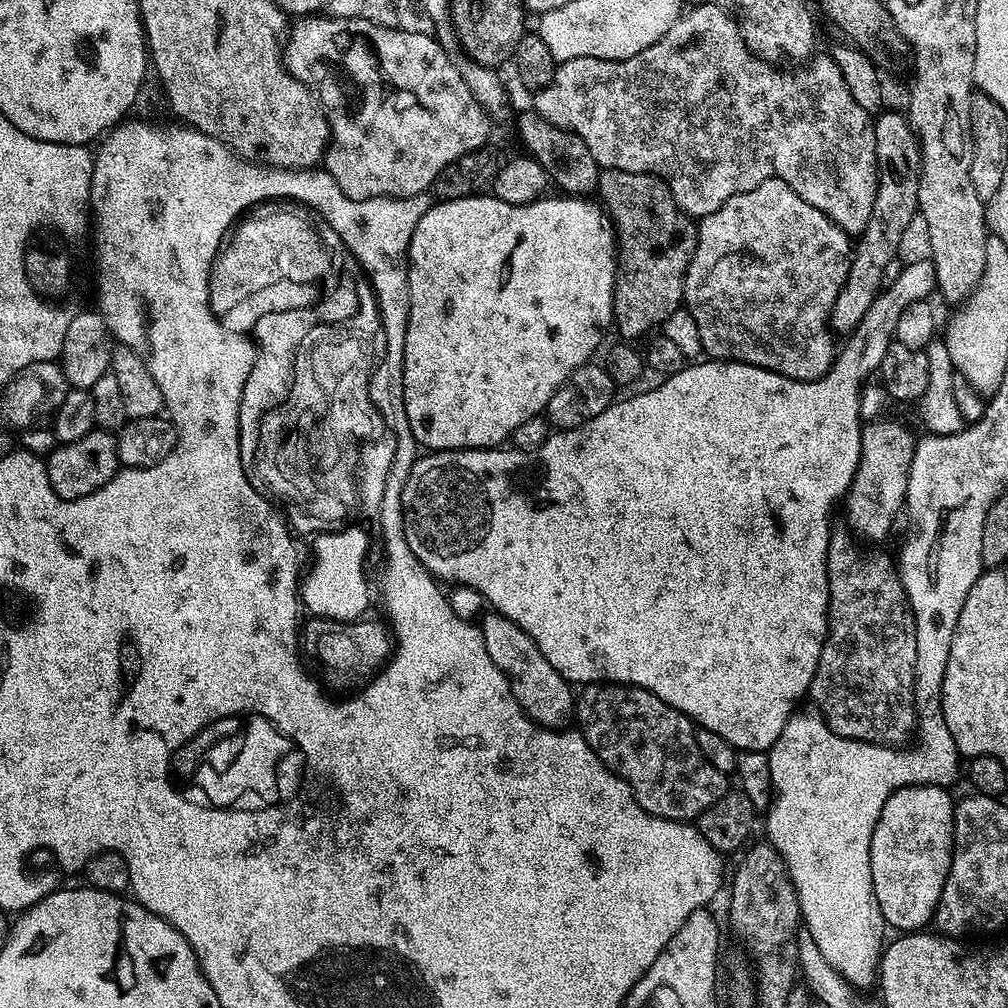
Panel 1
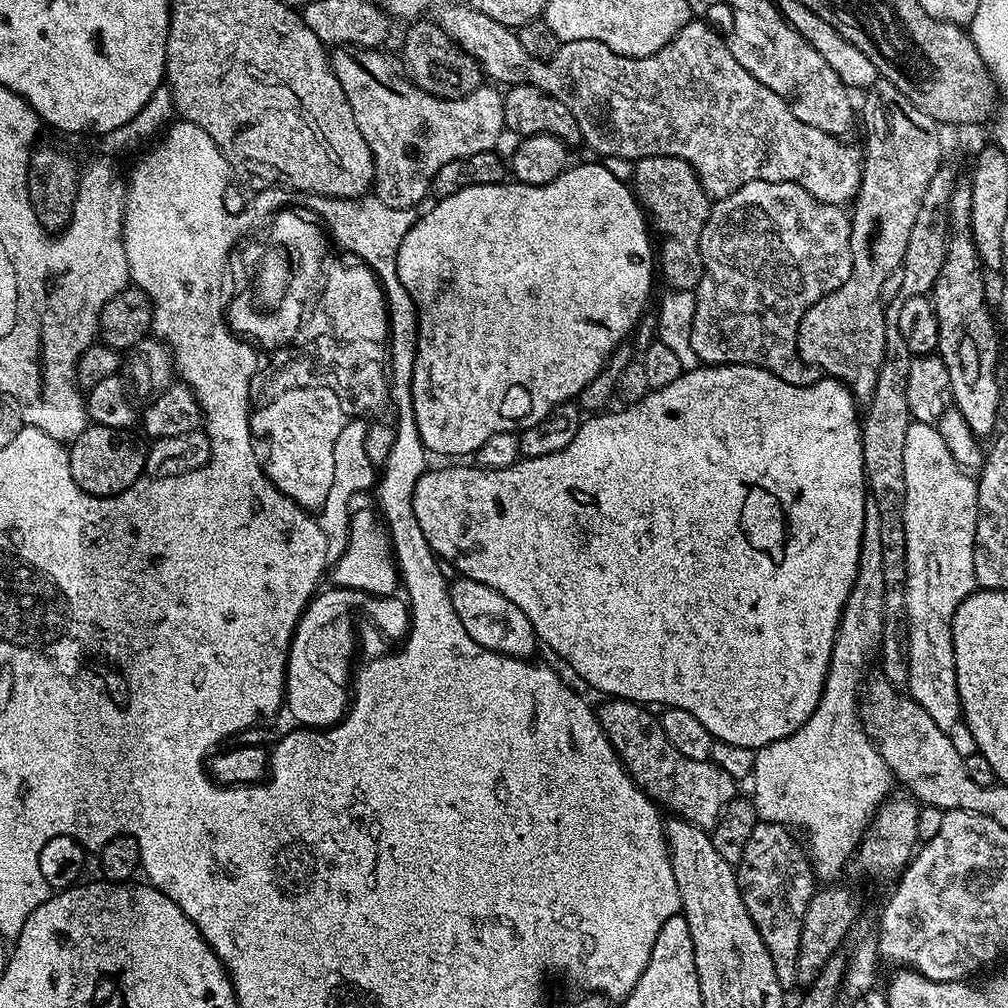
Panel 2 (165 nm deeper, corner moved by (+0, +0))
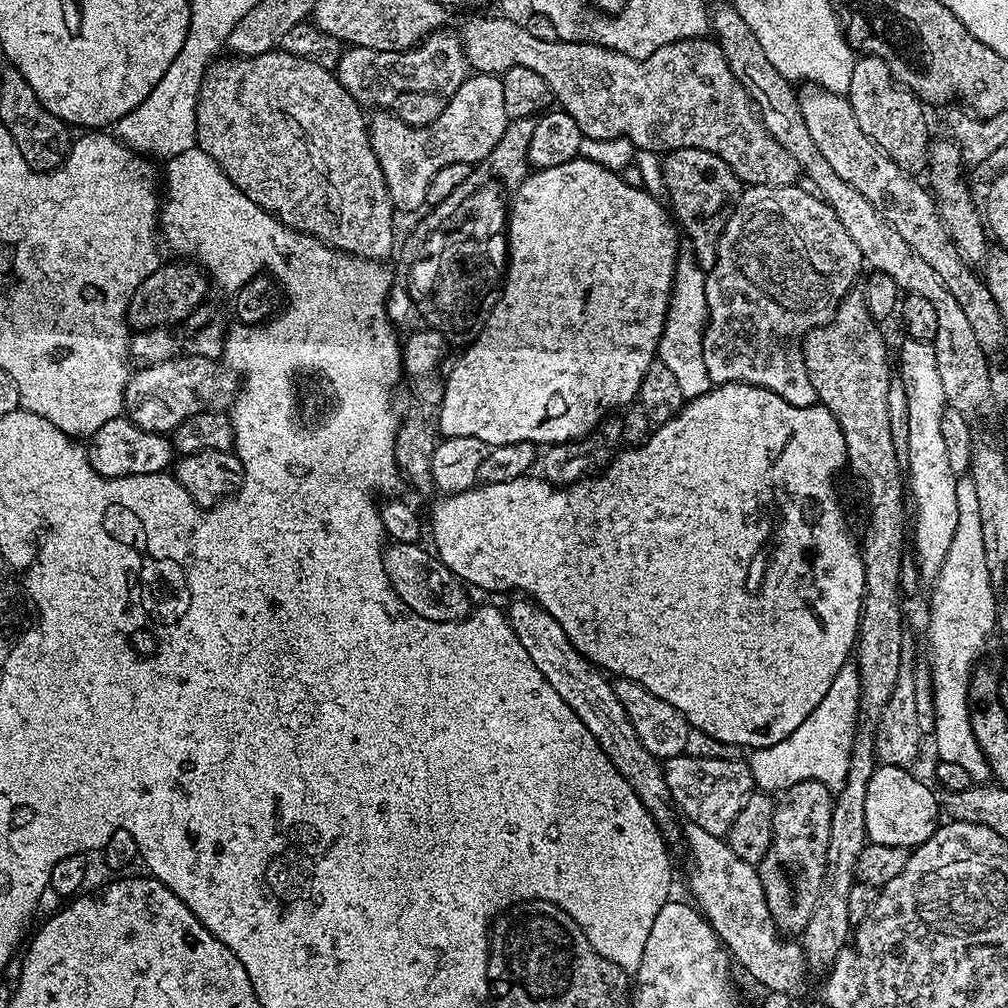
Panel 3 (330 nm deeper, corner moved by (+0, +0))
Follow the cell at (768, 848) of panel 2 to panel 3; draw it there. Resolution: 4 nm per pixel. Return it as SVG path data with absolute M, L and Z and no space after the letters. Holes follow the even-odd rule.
M807 780L784 789L775 797L775 802L770 850L766 850L762 862L758 865L758 871L762 890L766 894L766 906L770 906L770 914L777 928L784 934L800 934L810 922L810 914L814 914L814 906L818 902L824 885L826 846L830 846L830 818L832 817L834 792L822 782Z

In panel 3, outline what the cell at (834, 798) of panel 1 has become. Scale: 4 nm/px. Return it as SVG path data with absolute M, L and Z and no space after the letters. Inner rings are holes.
M849 662L838 670L838 678L834 678L822 702L810 710L810 718L806 718L794 734L769 748L755 749L747 757L756 788L769 794L779 794L798 782L813 780L822 782L827 788L839 790L850 770L852 747L861 719L860 674L855 663Z

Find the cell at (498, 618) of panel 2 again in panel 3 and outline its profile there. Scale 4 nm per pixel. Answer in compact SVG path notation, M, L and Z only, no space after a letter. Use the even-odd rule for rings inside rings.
M389 543L384 550L384 569L392 589L402 602L418 615L431 620L462 620L469 615L468 592L464 581L445 566L431 551L420 552L421 545Z

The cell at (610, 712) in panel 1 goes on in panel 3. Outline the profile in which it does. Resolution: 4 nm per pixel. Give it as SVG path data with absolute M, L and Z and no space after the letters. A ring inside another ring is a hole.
M683 754L665 759L663 765L664 777L672 795L672 803L682 813L683 819L689 824L702 826L702 830L706 830L710 834L721 838L727 837L734 818L738 818L738 810L742 810L742 806L746 806L748 797L756 788L747 759L693 758L693 756Z

